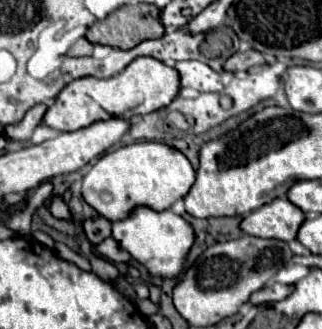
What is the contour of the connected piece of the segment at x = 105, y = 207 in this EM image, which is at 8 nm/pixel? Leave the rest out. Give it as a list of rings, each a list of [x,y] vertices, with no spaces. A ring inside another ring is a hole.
[[[137,141],[99,157],[83,177],[81,195],[99,215],[115,223],[127,219],[137,207],[149,207],[153,211],[169,209],[177,199],[187,195],[193,183],[195,171],[181,151],[157,141]],[[103,193],[109,195],[107,201]]]

